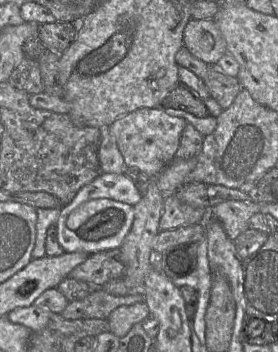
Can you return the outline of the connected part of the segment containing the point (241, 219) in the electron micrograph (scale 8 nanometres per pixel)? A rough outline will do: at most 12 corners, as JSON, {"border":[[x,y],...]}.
{"border":[[230,200],[210,210],[234,241],[260,212],[251,200]]}

